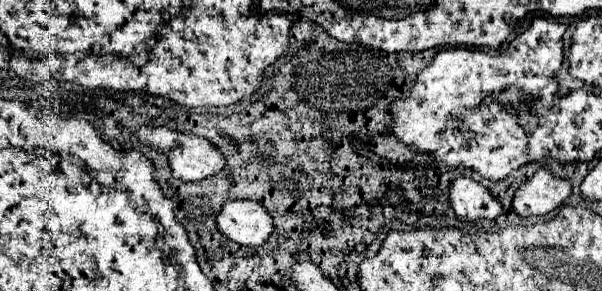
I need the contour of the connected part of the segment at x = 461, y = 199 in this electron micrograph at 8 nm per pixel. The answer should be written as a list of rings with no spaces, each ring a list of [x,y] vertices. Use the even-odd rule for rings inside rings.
[[[457,177],[451,183],[451,207],[463,223],[479,223],[479,219],[495,221],[503,207],[501,203],[475,179]]]

